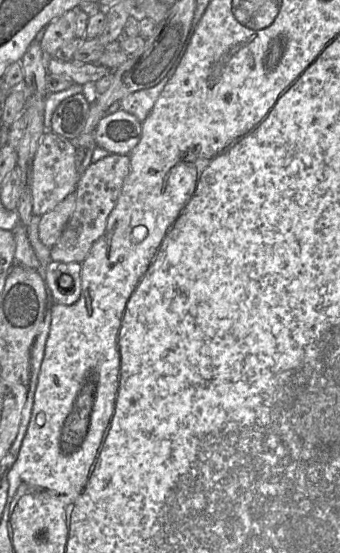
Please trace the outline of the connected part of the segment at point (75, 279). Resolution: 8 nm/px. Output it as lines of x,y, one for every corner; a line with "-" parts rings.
51,260
45,270
45,282
51,290
54,303
72,305
81,295
81,263

